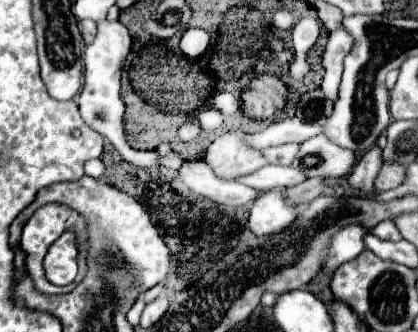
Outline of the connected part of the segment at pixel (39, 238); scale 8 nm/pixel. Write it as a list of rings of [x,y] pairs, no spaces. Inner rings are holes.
[[[46,203],[46,205],[42,205],[40,209],[36,209],[36,213],[28,219],[28,223],[26,223],[26,227],[24,227],[24,231],[22,231],[22,239],[20,239],[20,249],[26,253],[26,273],[28,273],[28,277],[34,281],[34,289],[38,291],[38,293],[70,293],[82,279],[84,279],[84,275],[86,275],[86,271],[88,271],[88,261],[86,261],[86,257],[88,257],[88,229],[86,229],[86,219],[80,215],[80,213],[76,213],[74,209],[70,209],[70,207],[66,207],[66,205],[62,205],[62,203]],[[68,229],[74,229],[76,231],[76,239],[78,239],[78,247],[80,247],[80,259],[78,259],[78,277],[76,277],[76,281],[72,283],[72,285],[68,285],[68,287],[56,287],[56,285],[52,285],[46,277],[44,277],[44,267],[42,267],[42,261],[44,261],[44,255],[48,253],[48,247],[64,233],[64,231],[68,231]]]

